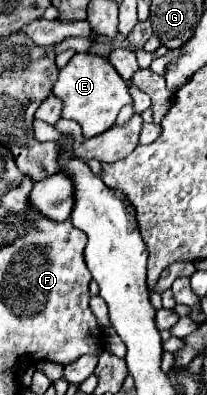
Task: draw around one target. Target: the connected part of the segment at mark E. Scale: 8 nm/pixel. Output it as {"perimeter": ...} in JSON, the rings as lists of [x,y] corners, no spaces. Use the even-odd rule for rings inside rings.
{"perimeter":[[[75,54],[65,68],[59,70],[59,78],[53,86],[53,94],[63,102],[63,118],[71,118],[81,124],[83,136],[91,138],[115,124],[119,110],[127,104],[133,104],[129,94],[129,84],[119,76],[111,62],[97,54]]]}

